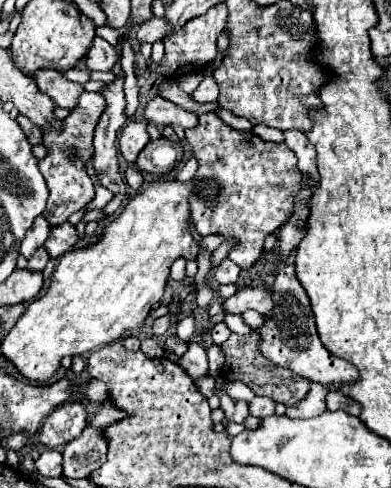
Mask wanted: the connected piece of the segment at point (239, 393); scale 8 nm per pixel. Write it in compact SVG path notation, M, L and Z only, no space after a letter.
M224 381L224 391L226 391L226 395L230 395L234 399L242 399L242 401L250 401L254 397L254 393L244 383Z

